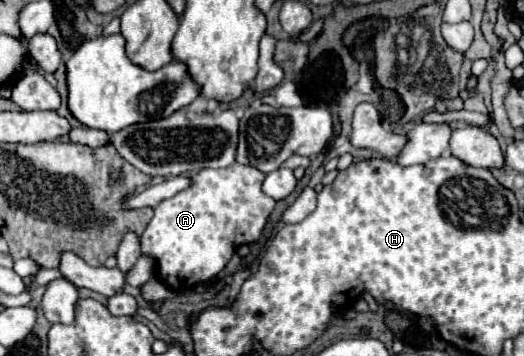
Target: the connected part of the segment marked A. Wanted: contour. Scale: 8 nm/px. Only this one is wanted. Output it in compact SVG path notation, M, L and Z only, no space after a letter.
M231 164L221 170L205 168L193 176L193 186L177 192L173 198L163 200L155 206L153 220L149 222L147 230L141 236L141 252L155 258L159 278L167 282L169 288L181 290L181 288L213 278L225 268L225 264L229 262L237 246L259 240L261 230L275 206L275 200L261 192L263 180L265 180L265 174L253 166Z

